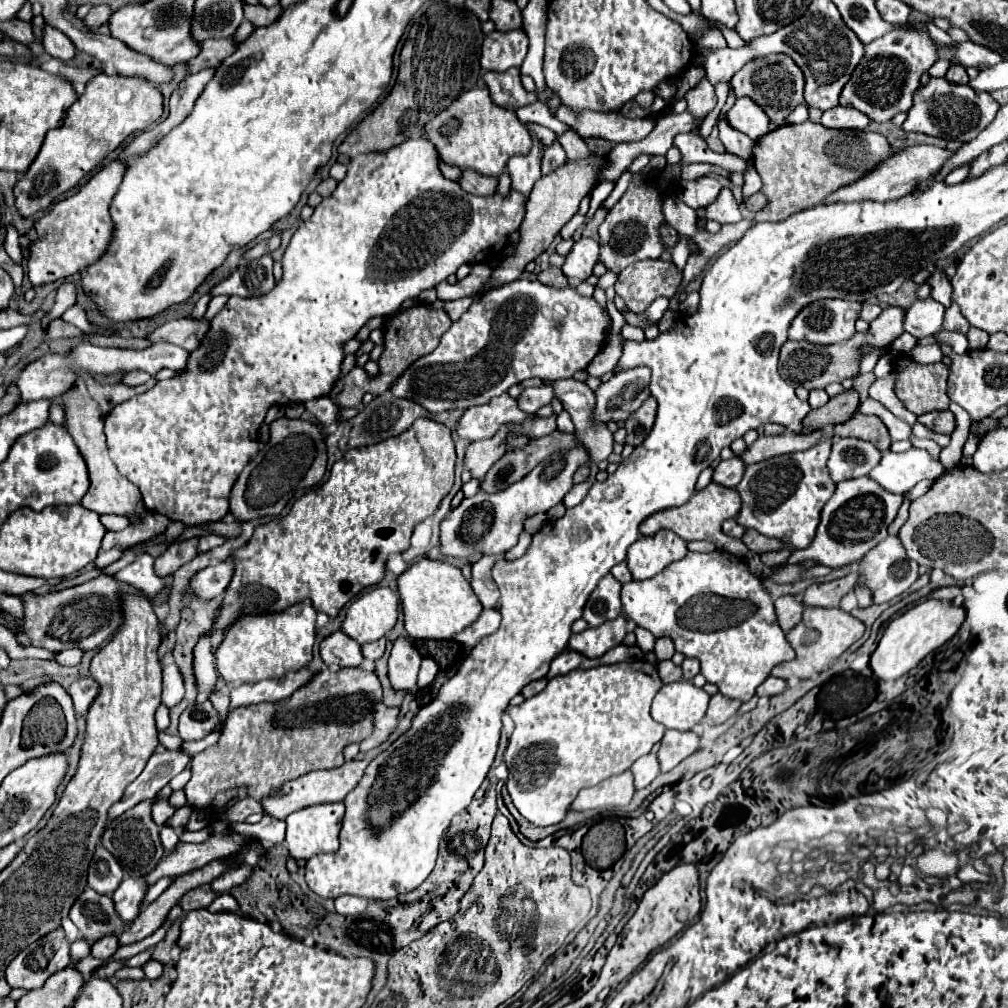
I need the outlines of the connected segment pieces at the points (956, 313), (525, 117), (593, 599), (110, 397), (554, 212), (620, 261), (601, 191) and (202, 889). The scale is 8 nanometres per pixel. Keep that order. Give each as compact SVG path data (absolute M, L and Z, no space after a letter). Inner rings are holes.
M952 302L952 306L946 310L944 328L946 328L946 330L954 330L954 332L960 332L960 334L968 334L968 330L970 330L970 322L962 316L958 304L954 304L954 302Z
M534 102L534 104L528 104L524 108L518 108L516 110L516 116L520 122L536 122L536 124L542 124L542 126L550 128L555 132L556 136L572 130L570 126L559 121L548 112L548 106L542 104L542 102Z
M606 574L606 578L598 582L598 586L594 588L594 592L590 594L584 606L584 620L590 626L598 626L602 622L614 620L622 612L620 588L622 584L612 574Z
M82 374L80 380L76 380L76 386L62 396L66 404L66 428L70 430L70 436L74 438L82 458L88 464L90 470L90 488L86 496L82 498L82 506L88 510L94 510L98 514L126 514L130 518L130 524L138 524L142 516L146 516L146 508L142 504L140 490L126 480L114 466L114 462L108 456L106 448L106 436L104 436L104 418L116 404L130 400L150 388L150 382L142 386L126 386L126 384L96 384L92 376Z
M586 158L586 160L566 160L566 164L562 164L560 168L556 168L552 174L542 176L526 202L526 216L524 222L520 226L520 234L522 240L516 246L514 256L508 256L502 260L500 268L496 268L492 272L492 286L500 286L500 284L508 284L516 278L520 278L520 274L524 272L524 266L532 260L536 260L554 240L554 236L560 232L560 228L578 212L578 204L580 200L594 188L596 178L598 178L598 166L602 164L602 160L594 160L594 158Z
M642 182L640 186L630 184L626 194L616 202L616 206L608 212L606 220L600 224L600 260L602 264L612 270L614 274L620 274L626 266L638 262L638 260L650 260L660 258L664 252L658 236L658 226L664 222L662 216L662 196L668 196L676 190L676 184L648 184Z
M609 181L600 182L591 193L590 208L586 217L592 218L599 206L610 195L614 188L614 183Z
M204 884L204 886L198 886L198 888L194 888L194 890L186 893L179 901L179 904L184 912L190 912L200 908L208 908L210 902L216 896L218 894L212 892L212 888L208 884Z

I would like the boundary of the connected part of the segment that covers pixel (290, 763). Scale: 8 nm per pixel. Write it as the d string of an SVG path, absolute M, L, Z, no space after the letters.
M324 668L286 700L232 710L228 714L220 740L214 746L192 756L190 762L192 778L184 786L188 804L194 810L208 812L210 818L214 818L216 812L212 812L212 802L220 792L246 788L250 798L264 800L266 796L270 796L270 792L274 792L274 788L280 788L282 784L298 776L304 776L312 770L330 770L342 766L344 748L352 742L362 742L372 734L376 704L382 700L380 694L382 694L382 684L374 670L340 668L332 672L330 668Z

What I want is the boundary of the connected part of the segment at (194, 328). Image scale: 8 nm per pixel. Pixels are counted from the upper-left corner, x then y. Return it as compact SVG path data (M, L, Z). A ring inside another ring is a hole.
M180 318L172 320L160 328L156 328L152 334L146 336L152 344L156 342L170 342L176 344L188 352L198 348L202 344L204 334L208 332L208 322L206 320L192 320L192 318Z

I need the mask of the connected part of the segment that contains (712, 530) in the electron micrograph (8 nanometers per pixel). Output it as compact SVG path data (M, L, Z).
M710 482L706 488L698 490L690 498L688 504L682 504L678 508L666 508L666 510L660 510L660 512L654 512L652 516L648 516L640 524L640 534L652 536L662 526L662 528L674 530L686 542L692 542L692 540L710 540L710 542L716 544L716 548L722 548L722 550L726 550L730 554L736 554L736 556L746 556L748 548L740 540L734 540L734 538L730 538L730 536L726 536L722 532L722 522L728 520L728 518L734 518L740 512L740 506L742 506L740 502L742 502L742 498L738 496L736 488L722 488L722 484Z

